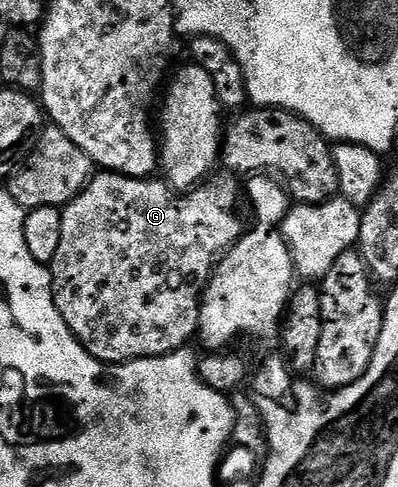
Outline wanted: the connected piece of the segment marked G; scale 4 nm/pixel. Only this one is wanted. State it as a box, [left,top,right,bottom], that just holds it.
[50,172,246,364]

